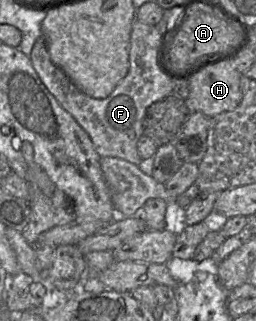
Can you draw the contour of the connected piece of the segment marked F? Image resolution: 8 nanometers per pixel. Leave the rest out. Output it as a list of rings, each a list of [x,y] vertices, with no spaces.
[[[137,18],[134,20],[130,36],[128,72],[105,99],[89,97],[76,88],[68,76],[52,63],[42,35],[33,45],[29,58],[41,82],[89,135],[101,158],[117,157],[137,166],[142,161],[137,142],[143,135],[146,110],[154,102],[171,95],[174,87],[174,80],[165,75],[156,64],[160,37],[161,33],[156,26],[145,24]]]

